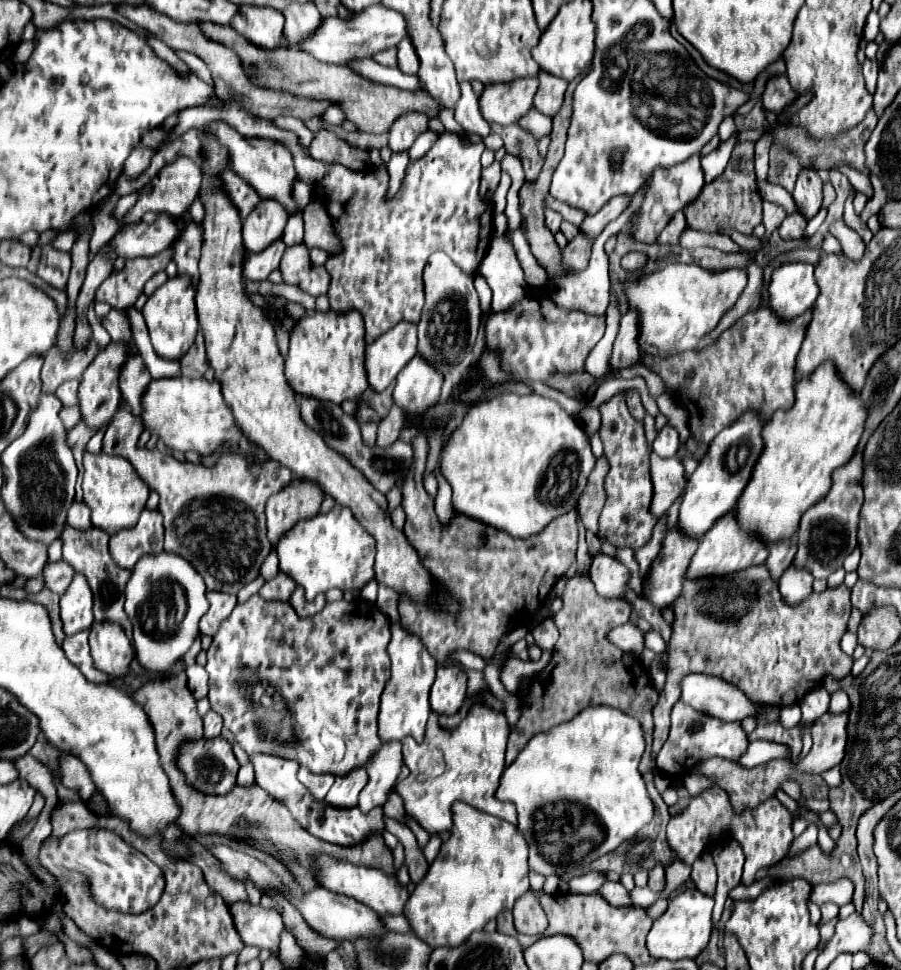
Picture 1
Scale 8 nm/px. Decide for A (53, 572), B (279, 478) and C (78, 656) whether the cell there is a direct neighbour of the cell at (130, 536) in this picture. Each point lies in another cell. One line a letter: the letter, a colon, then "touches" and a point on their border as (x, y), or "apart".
A: apart
B: touches (163, 527)
C: apart

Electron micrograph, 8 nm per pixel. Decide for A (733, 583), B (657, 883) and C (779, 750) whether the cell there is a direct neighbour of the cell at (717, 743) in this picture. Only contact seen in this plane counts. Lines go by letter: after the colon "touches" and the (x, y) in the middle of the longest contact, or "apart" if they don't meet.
A: touches (669, 728)
B: apart
C: touches (746, 750)

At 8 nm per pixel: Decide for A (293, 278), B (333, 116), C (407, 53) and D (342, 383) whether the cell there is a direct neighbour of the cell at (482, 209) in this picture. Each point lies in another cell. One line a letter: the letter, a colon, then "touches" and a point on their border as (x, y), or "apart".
A: touches (330, 278)
B: apart
C: apart
D: touches (362, 320)

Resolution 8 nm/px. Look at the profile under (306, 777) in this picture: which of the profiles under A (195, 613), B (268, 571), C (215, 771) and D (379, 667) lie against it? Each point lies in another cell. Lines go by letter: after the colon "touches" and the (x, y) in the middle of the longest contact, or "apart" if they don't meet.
A: apart
B: apart
C: apart
D: touches (317, 773)

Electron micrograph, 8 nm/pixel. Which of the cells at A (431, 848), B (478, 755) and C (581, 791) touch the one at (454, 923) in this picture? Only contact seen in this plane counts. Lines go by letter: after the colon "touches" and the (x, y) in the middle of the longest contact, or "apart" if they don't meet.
A: touches (437, 853)
B: touches (478, 810)
C: touches (527, 846)

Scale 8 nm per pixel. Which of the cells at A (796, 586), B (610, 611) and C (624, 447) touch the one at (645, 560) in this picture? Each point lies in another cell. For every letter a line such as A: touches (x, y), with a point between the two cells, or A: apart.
A: apart
B: apart
C: touches (650, 536)

